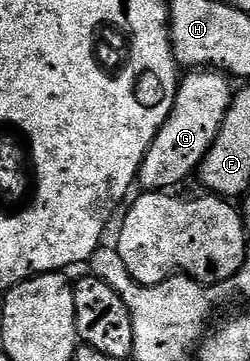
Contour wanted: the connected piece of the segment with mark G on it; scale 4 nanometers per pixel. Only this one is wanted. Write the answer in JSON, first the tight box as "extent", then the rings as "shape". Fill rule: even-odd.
{"extent":[139,68,234,192],"shape":[[[200,68],[181,77],[180,90],[174,100],[174,108],[162,124],[154,144],[146,152],[140,165],[139,185],[148,192],[168,192],[179,182],[195,175],[206,152],[210,150],[228,109],[232,106],[234,86],[223,73],[212,68]]]}

